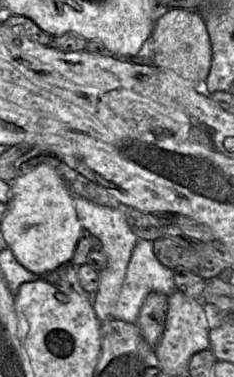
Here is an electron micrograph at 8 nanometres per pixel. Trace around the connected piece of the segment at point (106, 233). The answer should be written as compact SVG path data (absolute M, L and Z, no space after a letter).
M75 197L75 209L83 229L100 239L103 251L108 258L107 267L99 272L100 282L94 294L93 303L97 318L100 322L105 322L113 319L113 308L118 301L132 251L139 238L128 225L126 208L124 207L111 208L92 203L84 198Z

